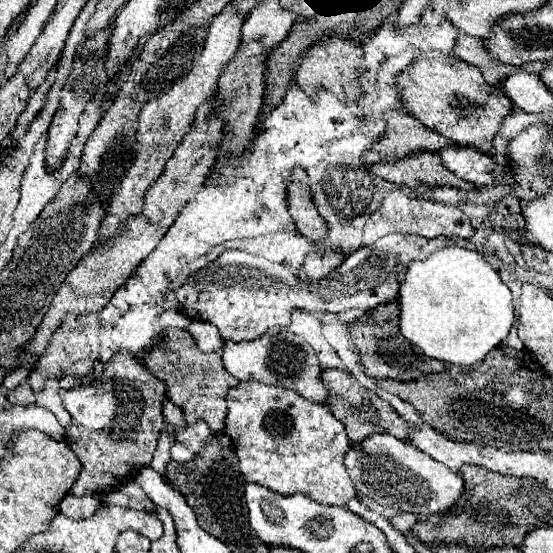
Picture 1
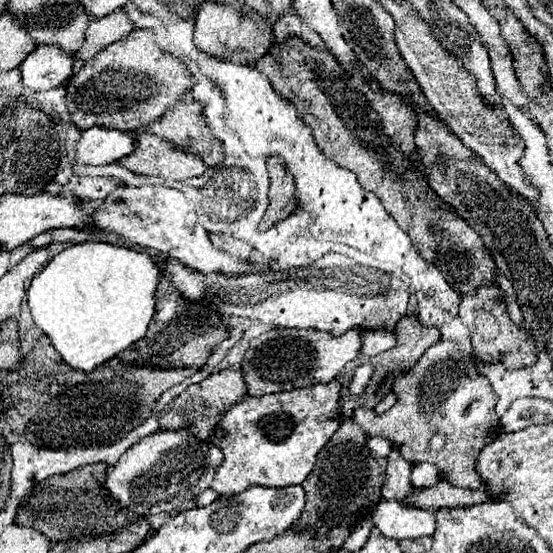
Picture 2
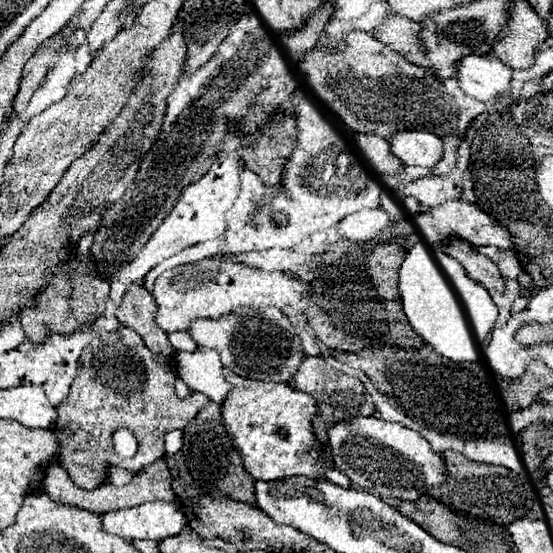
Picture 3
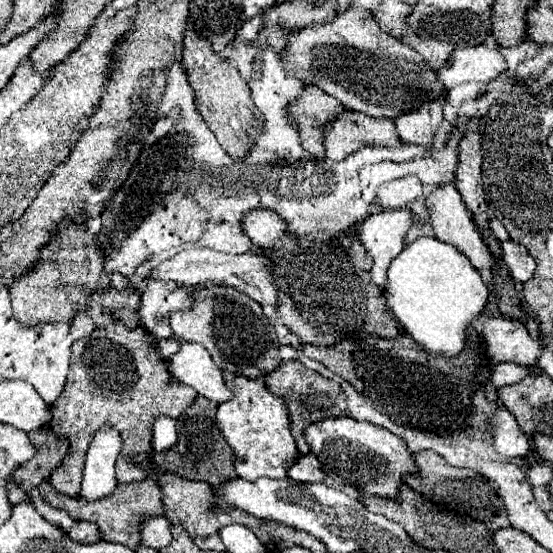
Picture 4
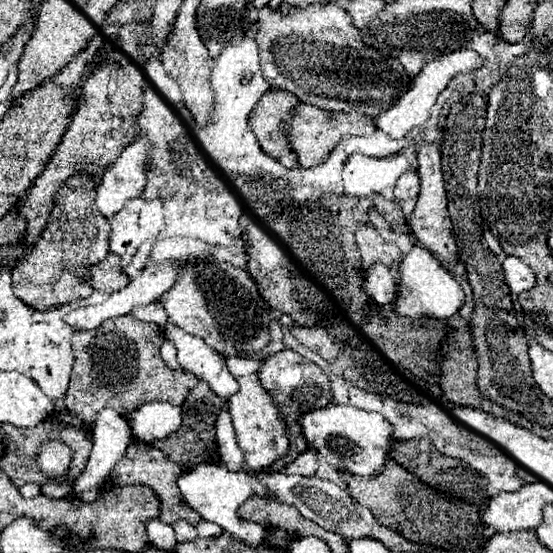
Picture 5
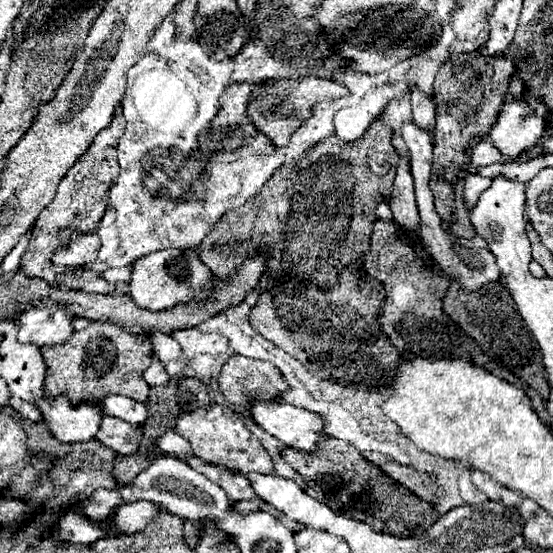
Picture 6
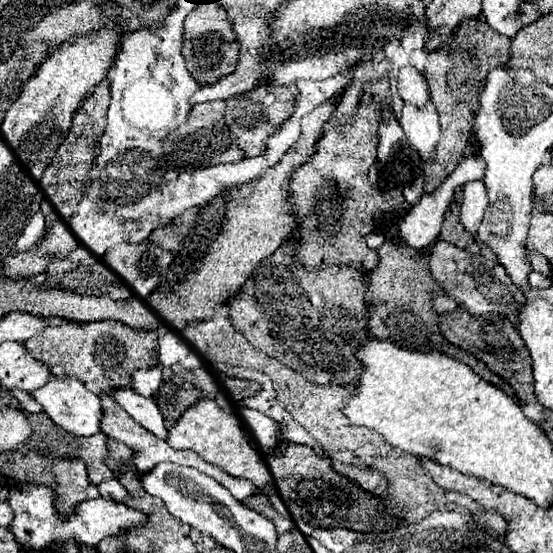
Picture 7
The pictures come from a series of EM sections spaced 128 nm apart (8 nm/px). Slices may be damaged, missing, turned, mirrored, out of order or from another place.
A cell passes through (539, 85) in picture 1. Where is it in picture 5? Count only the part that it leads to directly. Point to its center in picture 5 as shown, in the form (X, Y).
(413, 110)

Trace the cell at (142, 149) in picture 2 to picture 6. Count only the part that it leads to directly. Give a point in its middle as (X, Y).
(279, 108)

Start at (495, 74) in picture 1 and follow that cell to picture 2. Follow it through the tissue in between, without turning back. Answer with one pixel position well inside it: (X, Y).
(103, 33)

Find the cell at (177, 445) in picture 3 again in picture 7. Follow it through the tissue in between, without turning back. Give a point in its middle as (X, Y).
(145, 411)

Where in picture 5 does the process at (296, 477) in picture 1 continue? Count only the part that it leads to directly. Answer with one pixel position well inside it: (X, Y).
(260, 432)

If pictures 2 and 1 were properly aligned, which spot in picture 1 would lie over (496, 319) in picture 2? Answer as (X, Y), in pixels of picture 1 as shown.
(66, 319)

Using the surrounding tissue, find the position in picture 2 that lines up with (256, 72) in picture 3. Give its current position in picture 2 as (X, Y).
(308, 74)

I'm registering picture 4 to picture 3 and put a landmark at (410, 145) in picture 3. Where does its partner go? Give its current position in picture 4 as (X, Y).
(426, 136)

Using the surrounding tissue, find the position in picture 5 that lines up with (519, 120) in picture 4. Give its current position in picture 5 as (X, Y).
(514, 125)

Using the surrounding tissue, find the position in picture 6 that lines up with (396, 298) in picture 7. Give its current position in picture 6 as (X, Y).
(389, 286)

